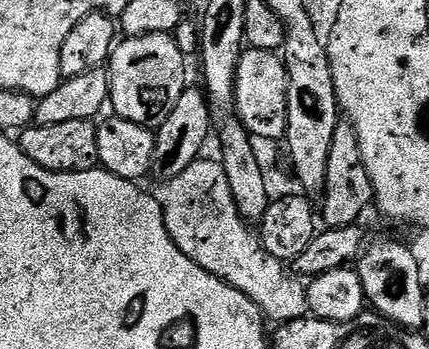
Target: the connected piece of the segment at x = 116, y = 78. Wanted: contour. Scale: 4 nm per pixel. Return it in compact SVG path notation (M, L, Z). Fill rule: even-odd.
M172 34L125 37L114 46L107 70L109 103L117 110L114 111L116 118L156 129L167 121L167 117L171 117L175 101L179 101L187 86L185 59L181 56L180 45L173 38Z

